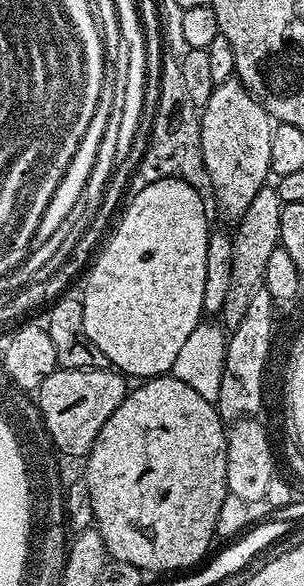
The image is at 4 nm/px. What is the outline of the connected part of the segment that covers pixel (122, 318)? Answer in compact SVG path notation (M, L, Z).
M162 177L132 196L129 208L128 203L124 208L125 216L124 211L120 216L117 232L115 227L108 236L109 244L107 239L84 276L85 295L80 296L83 329L87 329L87 337L103 349L106 360L129 377L156 377L172 372L177 366L179 348L202 322L205 310L203 281L207 277L207 241L211 224L205 216L205 203L200 193L181 179L169 178L173 177Z

